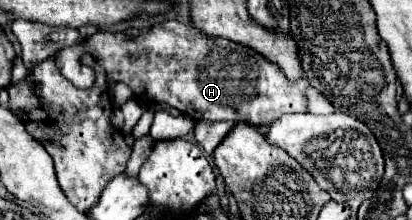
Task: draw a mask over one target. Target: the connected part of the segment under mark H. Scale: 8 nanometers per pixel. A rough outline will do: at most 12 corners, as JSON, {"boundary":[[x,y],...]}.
{"boundary":[[173,19],[99,31],[55,65],[89,89],[91,53],[141,105],[267,125],[307,113],[255,49]]}

